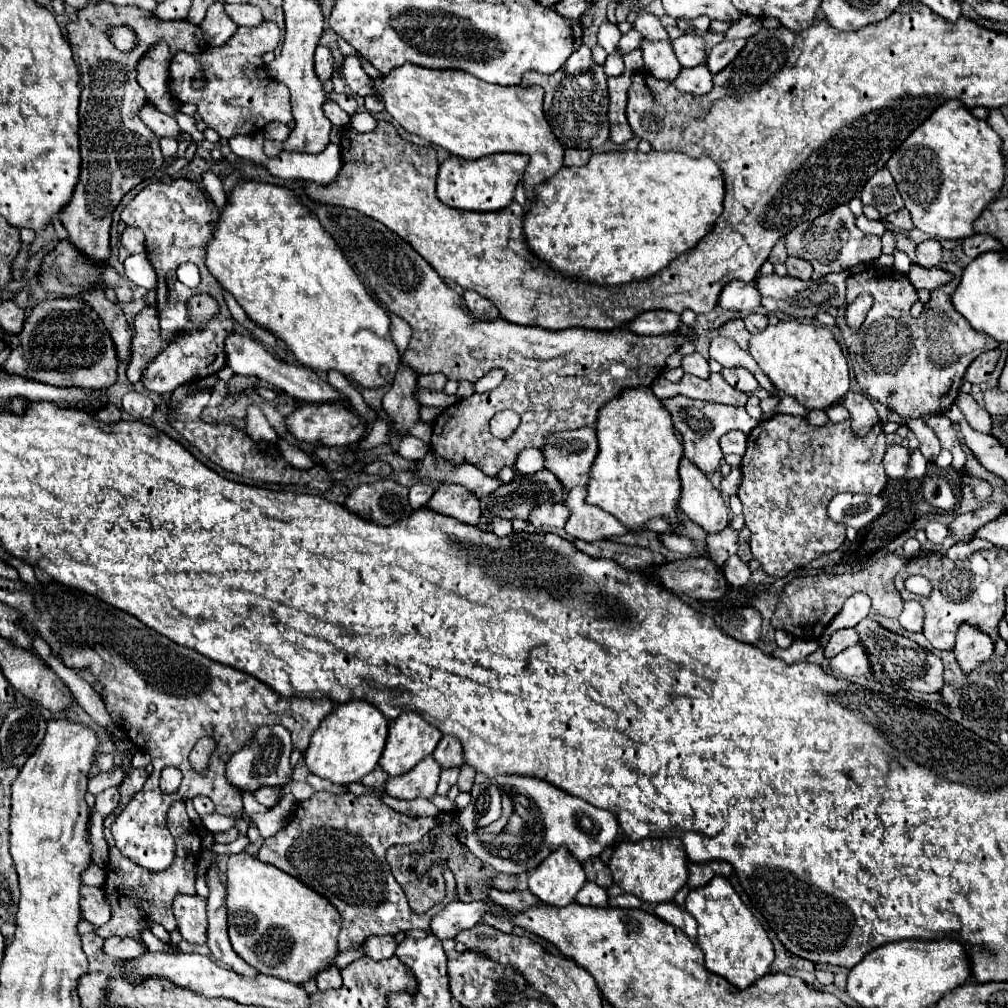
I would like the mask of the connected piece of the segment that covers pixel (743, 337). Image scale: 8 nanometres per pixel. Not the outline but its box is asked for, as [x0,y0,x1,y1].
[720,319,750,349]

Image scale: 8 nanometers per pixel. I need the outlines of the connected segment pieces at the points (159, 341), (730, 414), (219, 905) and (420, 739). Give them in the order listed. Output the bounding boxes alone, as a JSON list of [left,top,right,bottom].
[[128,307,166,383],[666,395,758,475],[208,863,258,977],[380,711,442,777]]

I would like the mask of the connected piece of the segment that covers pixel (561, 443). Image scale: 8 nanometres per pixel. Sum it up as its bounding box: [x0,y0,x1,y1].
[540,427,598,491]

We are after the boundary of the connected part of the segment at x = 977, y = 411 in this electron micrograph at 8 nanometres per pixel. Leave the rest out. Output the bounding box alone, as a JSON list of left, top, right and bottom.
[956,393,992,433]

